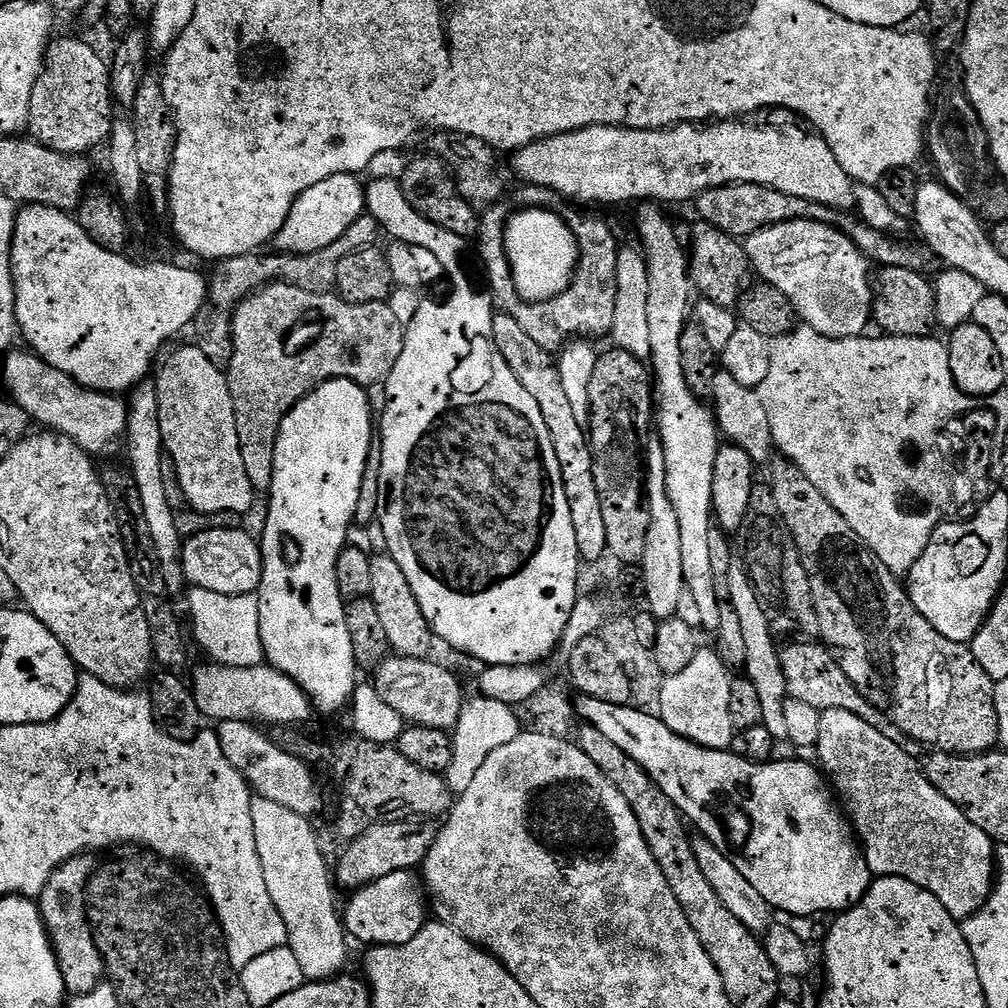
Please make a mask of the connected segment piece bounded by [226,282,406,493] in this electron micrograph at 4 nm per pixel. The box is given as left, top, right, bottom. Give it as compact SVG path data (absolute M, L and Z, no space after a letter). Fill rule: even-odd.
M279 282L268 284L240 303L236 308L236 313L232 315L232 357L226 365L226 375L230 386L230 398L234 398L234 414L238 422L238 442L242 450L242 462L246 465L246 475L250 478L252 487L257 493L267 493L271 489L272 479L274 478L276 439L280 436L280 427L284 421L284 416L290 414L290 410L294 410L294 406L298 402L302 402L302 398L306 398L315 388L331 380L345 379L361 386L385 383L388 375L394 370L394 362L398 362L398 358L402 358L405 331L406 325L398 322L398 317L391 312L390 306L386 302L382 304L351 304L343 300L338 294L311 292L310 290L302 290L293 284Z

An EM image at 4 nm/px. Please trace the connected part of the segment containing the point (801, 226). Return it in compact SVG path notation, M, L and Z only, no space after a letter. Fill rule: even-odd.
M791 220L755 232L743 246L755 275L757 272L763 283L782 290L807 327L835 340L869 331L874 320L874 284L868 281L870 261L845 232L813 220Z

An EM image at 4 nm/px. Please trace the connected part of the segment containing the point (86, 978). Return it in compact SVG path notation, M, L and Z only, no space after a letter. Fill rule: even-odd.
M81 854L70 858L64 864L64 910L58 916L47 916L50 920L48 938L52 942L52 949L56 951L56 961L62 974L65 989L72 996L85 996L93 992L105 979L104 959L94 942L92 923L88 914L82 914L88 899L88 883L98 871L98 863L92 854Z

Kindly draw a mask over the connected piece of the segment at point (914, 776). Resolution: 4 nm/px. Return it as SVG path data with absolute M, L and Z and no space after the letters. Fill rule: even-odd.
M841 708L821 712L820 717L822 726L818 729L814 752L820 755L819 767L834 792L836 787L835 795L862 845L873 877L906 878L906 882L914 882L914 886L922 886L922 890L934 894L955 920L963 922L971 918L988 901L996 882L998 865L994 841L978 830L978 826L974 826L974 822L970 822L950 798L941 794L928 781L917 760L910 758L891 735L888 737L879 732L876 724L862 722L858 714L850 714L850 710Z

